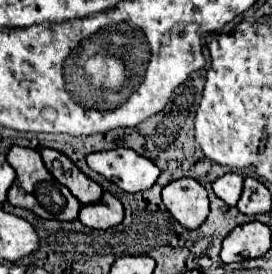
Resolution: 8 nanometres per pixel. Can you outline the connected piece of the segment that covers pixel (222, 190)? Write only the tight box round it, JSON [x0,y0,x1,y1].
[213,174,243,206]

